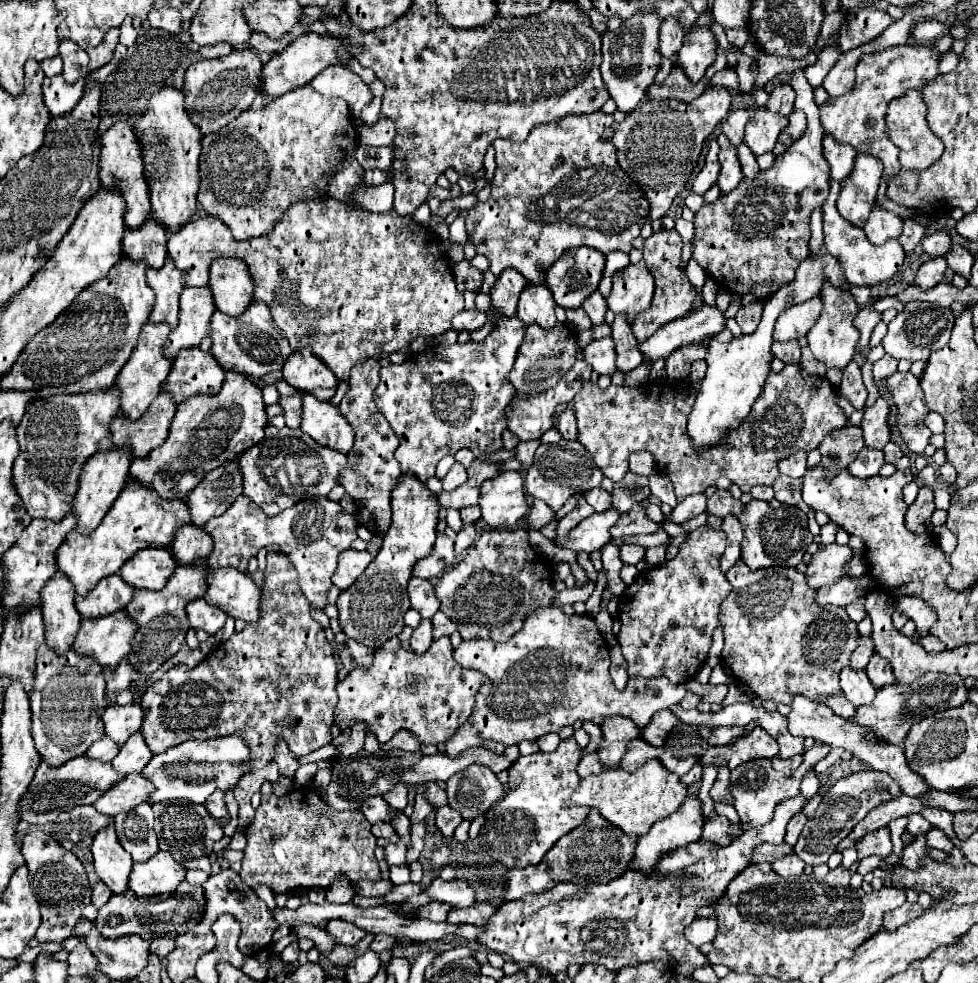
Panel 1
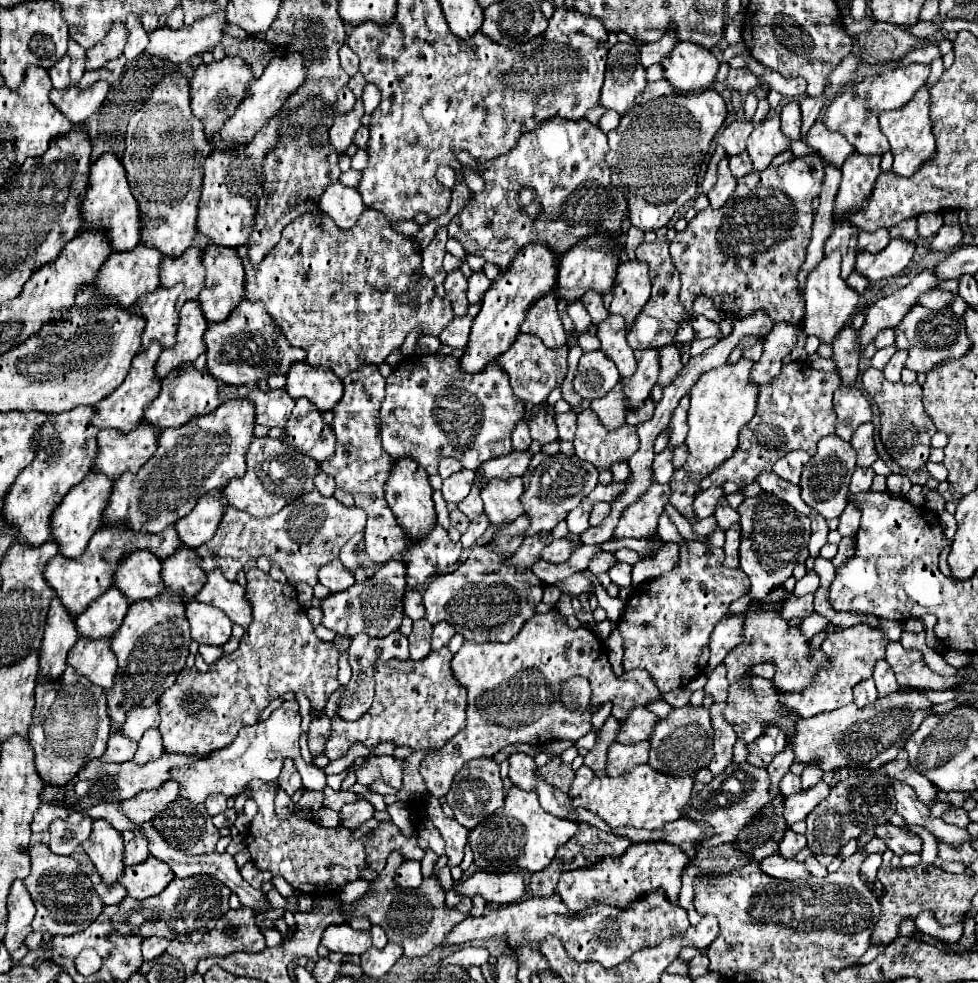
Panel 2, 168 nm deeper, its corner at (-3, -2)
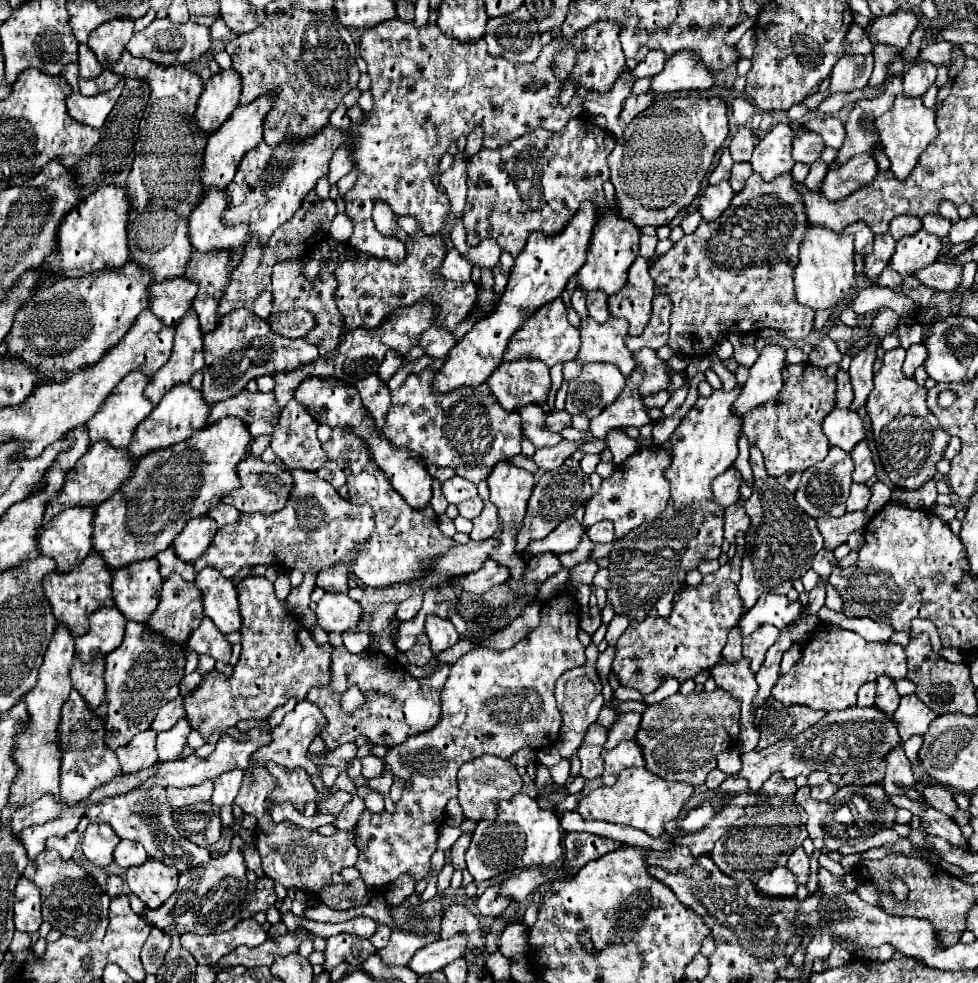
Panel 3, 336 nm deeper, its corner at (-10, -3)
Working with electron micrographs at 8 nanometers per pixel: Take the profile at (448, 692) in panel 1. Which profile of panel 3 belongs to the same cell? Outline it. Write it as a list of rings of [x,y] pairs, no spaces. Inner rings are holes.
[[[344,646],[334,648],[330,684],[308,692],[308,700],[314,702],[328,718],[328,726],[324,728],[324,734],[320,734],[326,742],[326,750],[354,742],[360,734],[368,736],[372,744],[394,746],[402,744],[408,736],[434,728],[434,724],[440,720],[440,690],[448,678],[448,672],[450,666],[446,664],[438,668],[430,678],[412,678],[404,668],[394,664],[394,658],[380,652],[376,654],[374,648],[368,648],[360,654],[350,654]],[[350,686],[358,686],[366,702],[360,706],[360,710],[346,714],[340,706],[340,700]]]

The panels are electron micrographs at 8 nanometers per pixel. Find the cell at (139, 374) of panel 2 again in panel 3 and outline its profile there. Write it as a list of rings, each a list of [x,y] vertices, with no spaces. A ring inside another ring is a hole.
[[[132,372],[128,374],[114,390],[112,394],[104,400],[104,404],[100,406],[100,410],[86,422],[86,430],[92,442],[98,440],[106,440],[110,442],[110,446],[114,448],[128,448],[132,434],[136,430],[136,426],[152,412],[152,404],[148,402],[148,398],[144,398],[144,386],[148,384],[148,380],[144,380],[144,374],[140,372]]]

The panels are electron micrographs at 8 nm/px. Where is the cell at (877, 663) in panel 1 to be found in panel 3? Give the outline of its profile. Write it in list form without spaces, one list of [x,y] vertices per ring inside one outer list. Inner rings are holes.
[[[880,676],[876,680],[876,684],[878,684],[878,690],[876,690],[874,706],[878,710],[882,710],[886,716],[892,716],[896,712],[898,702],[900,702],[900,694],[896,692],[896,688],[888,676]]]

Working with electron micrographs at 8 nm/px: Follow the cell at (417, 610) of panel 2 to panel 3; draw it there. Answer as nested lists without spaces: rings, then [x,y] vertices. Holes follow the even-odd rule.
[[[414,594],[414,596],[406,598],[404,602],[398,604],[398,612],[396,612],[398,620],[412,620],[412,618],[416,618],[420,606],[422,606],[422,596]]]

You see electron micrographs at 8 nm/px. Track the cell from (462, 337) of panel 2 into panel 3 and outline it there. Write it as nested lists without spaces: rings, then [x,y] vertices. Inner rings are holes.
[[[430,326],[428,330],[424,330],[418,338],[418,346],[424,348],[424,354],[436,360],[444,360],[448,350],[454,344],[456,344],[456,338],[450,334],[450,330],[436,330],[436,326]]]

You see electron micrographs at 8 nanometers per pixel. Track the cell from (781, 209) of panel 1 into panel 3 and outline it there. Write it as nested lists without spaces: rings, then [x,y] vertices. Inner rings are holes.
[[[752,174],[746,188],[732,198],[728,210],[716,220],[716,226],[712,226],[712,222],[702,222],[694,234],[682,236],[668,254],[660,256],[650,266],[656,292],[668,294],[672,300],[668,346],[676,354],[686,358],[706,356],[714,346],[726,340],[728,334],[746,336],[772,328],[796,342],[804,340],[814,330],[814,310],[796,302],[792,282],[798,244],[804,236],[804,226],[808,226],[808,218],[804,218],[804,202],[800,202],[800,194],[792,190],[792,182],[792,174],[784,174],[784,178],[774,178],[772,182],[762,180],[760,174]]]

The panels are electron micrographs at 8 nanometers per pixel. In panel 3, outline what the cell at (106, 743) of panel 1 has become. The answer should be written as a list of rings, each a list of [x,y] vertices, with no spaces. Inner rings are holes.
[[[146,730],[142,734],[136,736],[136,740],[130,742],[130,746],[120,748],[116,752],[122,770],[124,772],[132,772],[138,768],[148,768],[152,764],[158,762],[158,754],[156,754],[156,732],[154,730]]]

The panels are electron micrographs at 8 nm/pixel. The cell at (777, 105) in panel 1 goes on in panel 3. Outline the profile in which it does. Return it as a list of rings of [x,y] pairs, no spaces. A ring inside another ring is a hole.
[[[806,130],[796,132],[796,140],[792,146],[792,156],[796,162],[812,166],[820,158],[822,150],[824,150],[824,140],[818,134],[812,134]]]

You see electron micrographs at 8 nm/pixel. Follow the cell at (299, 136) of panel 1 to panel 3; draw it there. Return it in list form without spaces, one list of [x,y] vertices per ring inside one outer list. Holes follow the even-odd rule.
[[[210,190],[188,216],[188,240],[200,252],[228,250],[244,244],[248,226],[224,226],[220,214],[226,198],[222,190]]]

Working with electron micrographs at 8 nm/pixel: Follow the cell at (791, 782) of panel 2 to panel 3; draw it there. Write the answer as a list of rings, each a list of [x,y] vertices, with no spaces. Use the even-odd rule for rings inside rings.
[[[804,786],[796,791],[795,800],[808,814],[806,826],[810,838],[822,838],[826,850],[838,850],[844,844],[854,844],[858,838],[872,838],[882,828],[890,828],[896,816],[896,808],[888,804],[882,786],[844,786],[830,802],[814,802],[810,797],[810,787]]]

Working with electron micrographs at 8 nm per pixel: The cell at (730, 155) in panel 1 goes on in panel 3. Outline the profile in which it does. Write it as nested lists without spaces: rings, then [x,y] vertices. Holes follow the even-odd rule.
[[[728,180],[716,184],[716,186],[706,186],[706,190],[700,196],[700,204],[698,204],[698,212],[702,216],[704,222],[714,222],[730,204],[730,200],[734,198],[732,188],[728,186]]]

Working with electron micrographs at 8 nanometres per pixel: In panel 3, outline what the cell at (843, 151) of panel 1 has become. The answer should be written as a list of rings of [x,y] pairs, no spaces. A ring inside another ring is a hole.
[[[828,116],[828,118],[812,118],[804,124],[800,122],[794,122],[792,124],[794,130],[798,128],[804,128],[804,130],[810,130],[810,132],[816,132],[824,138],[826,146],[830,148],[840,148],[844,144],[844,138],[846,138],[846,132],[844,132],[844,124],[840,122],[840,118],[834,118],[834,116]]]

